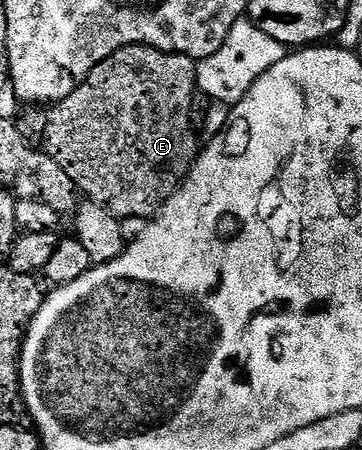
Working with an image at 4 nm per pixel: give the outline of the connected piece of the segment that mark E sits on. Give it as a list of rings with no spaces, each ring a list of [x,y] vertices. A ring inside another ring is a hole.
[[[122,47],[117,53],[105,57],[105,61],[101,61],[94,67],[89,73],[89,77],[85,77],[83,84],[77,89],[73,89],[73,93],[69,93],[69,97],[65,97],[50,108],[48,131],[45,133],[42,150],[46,151],[49,157],[53,157],[53,161],[57,161],[57,165],[61,165],[61,169],[65,169],[65,173],[69,173],[75,186],[90,202],[101,205],[116,219],[139,217],[150,220],[159,214],[159,210],[166,205],[172,193],[182,187],[183,180],[186,179],[188,173],[191,172],[192,165],[195,164],[195,156],[201,150],[197,123],[191,120],[191,110],[195,107],[195,95],[197,96],[196,66],[196,60],[189,58],[188,55],[178,55],[172,51],[158,51],[152,47]]]

